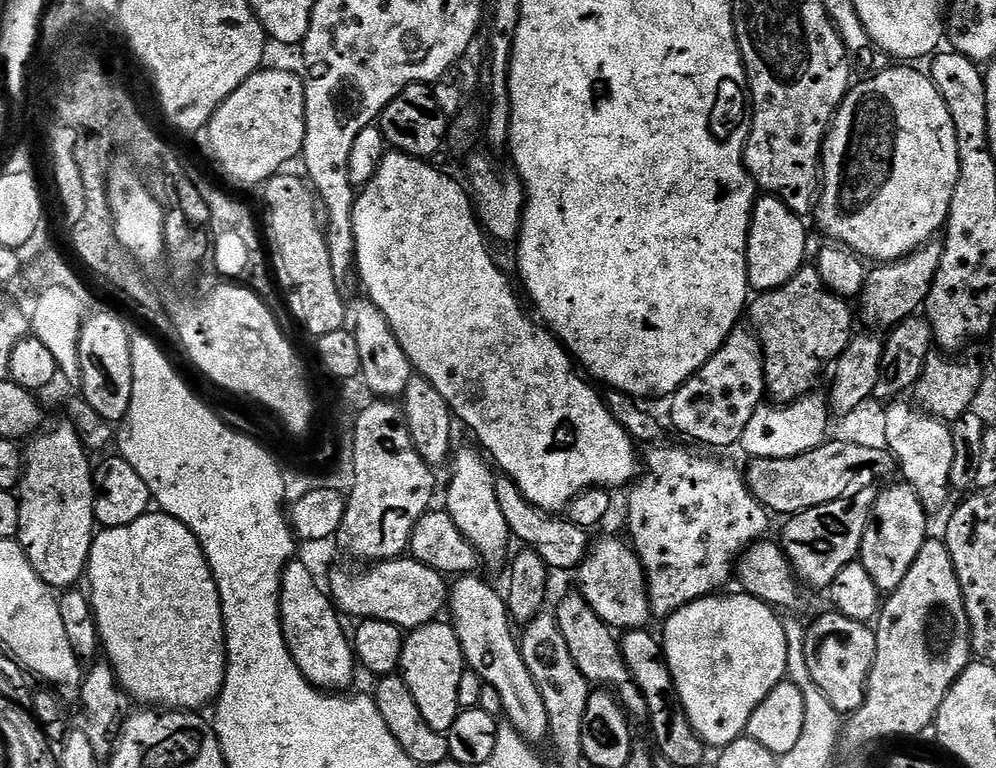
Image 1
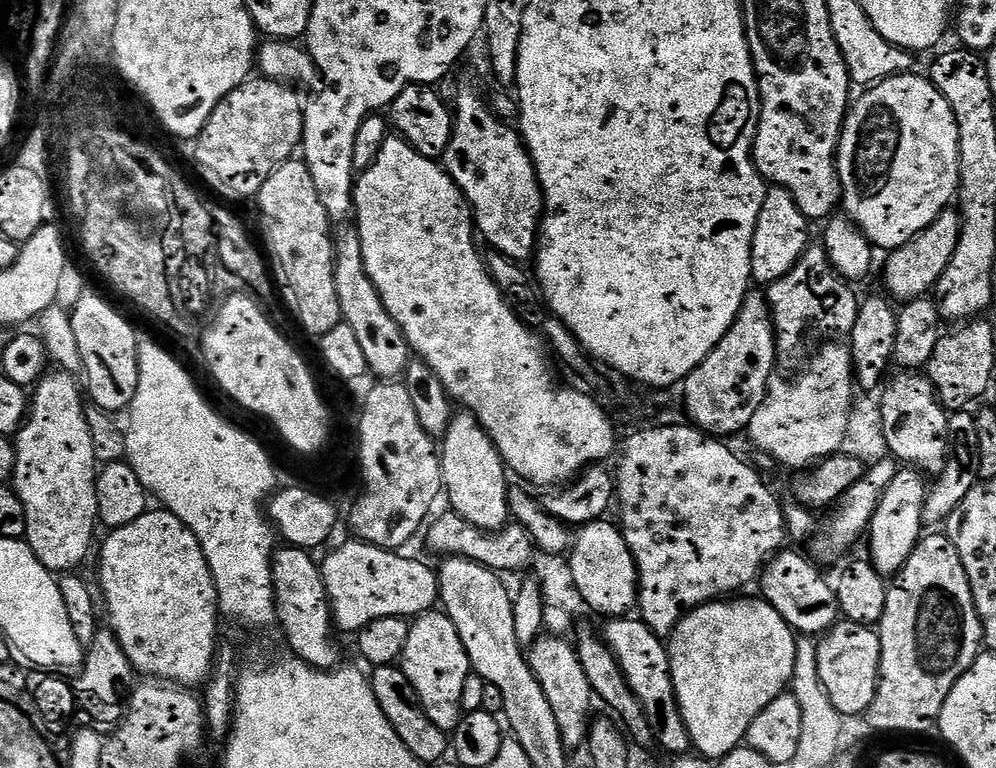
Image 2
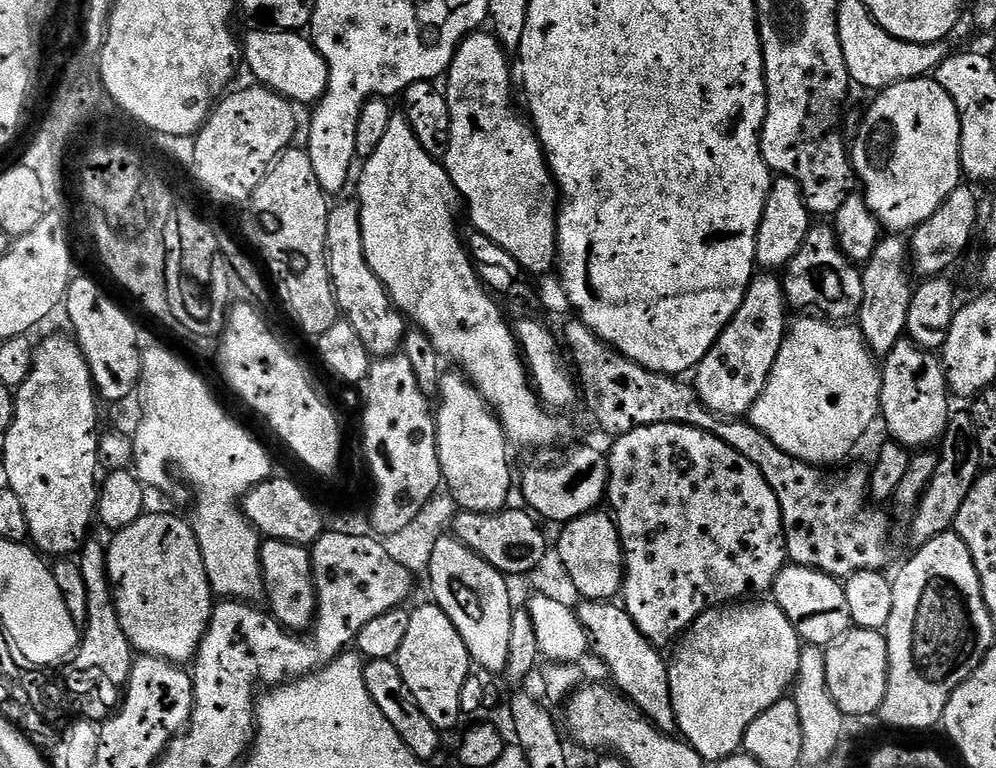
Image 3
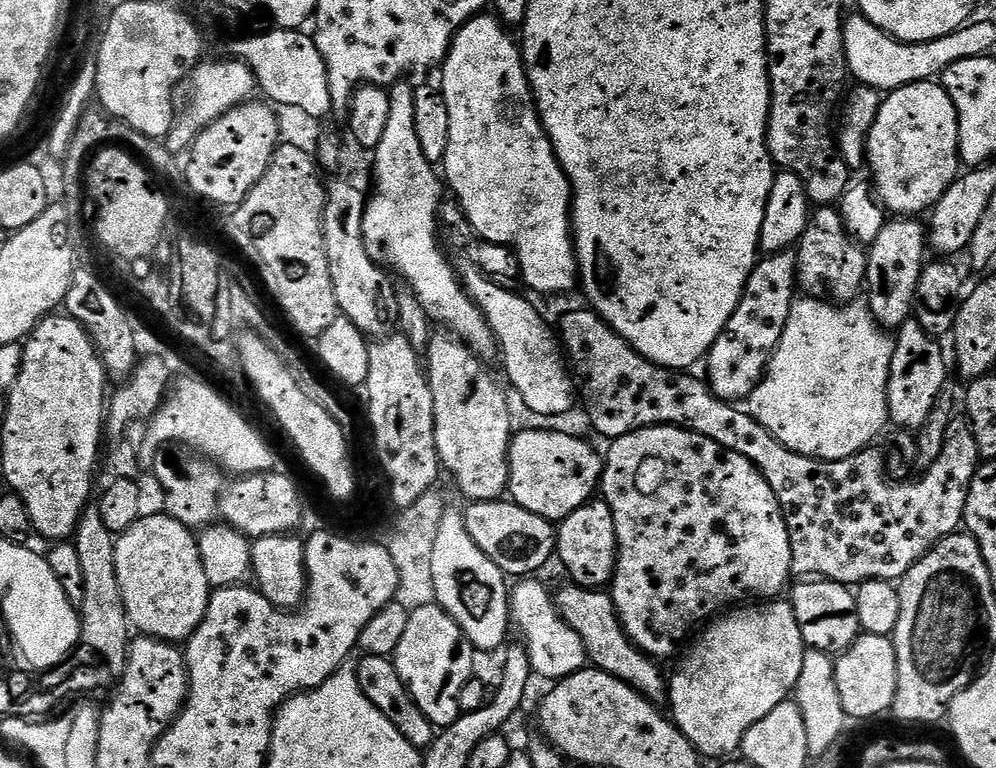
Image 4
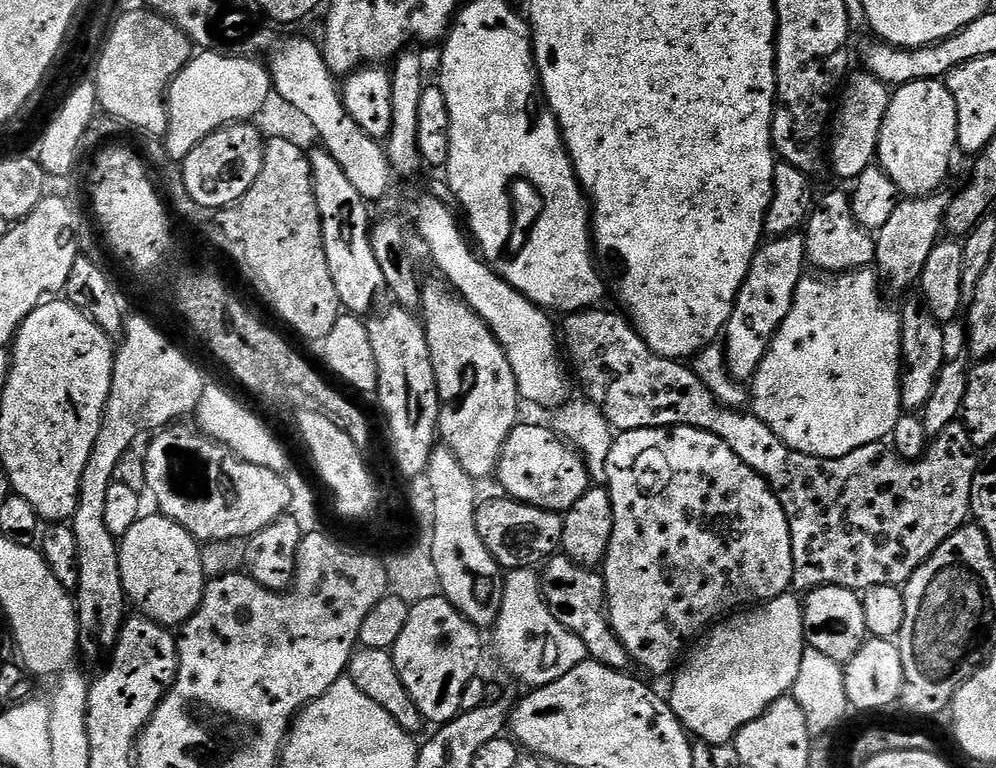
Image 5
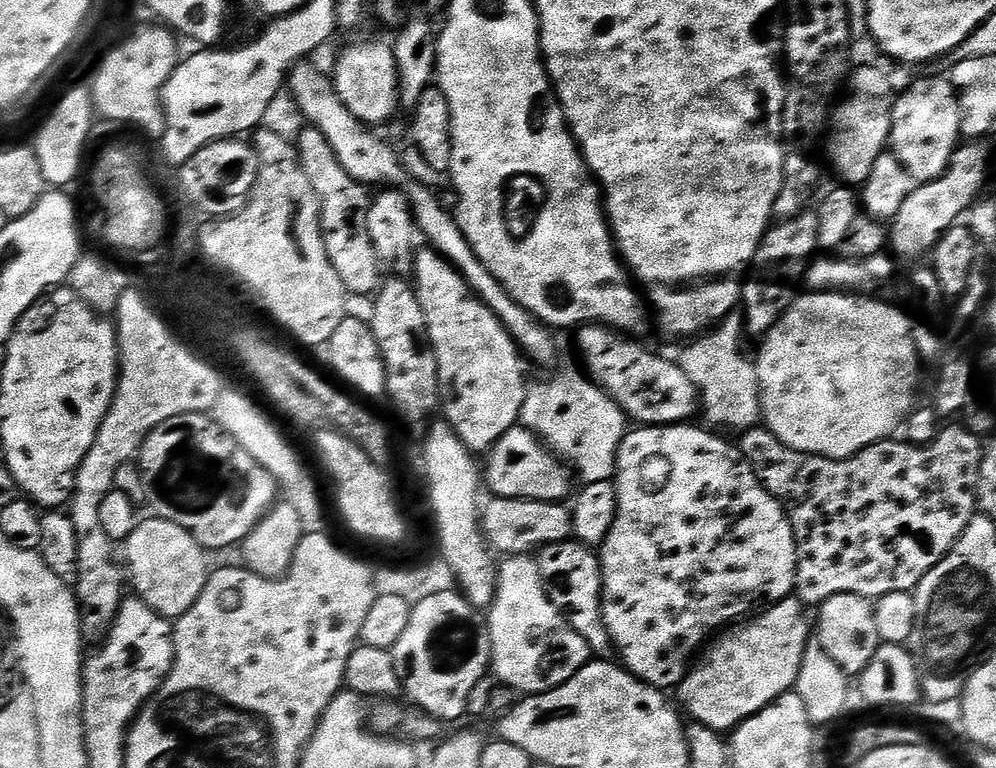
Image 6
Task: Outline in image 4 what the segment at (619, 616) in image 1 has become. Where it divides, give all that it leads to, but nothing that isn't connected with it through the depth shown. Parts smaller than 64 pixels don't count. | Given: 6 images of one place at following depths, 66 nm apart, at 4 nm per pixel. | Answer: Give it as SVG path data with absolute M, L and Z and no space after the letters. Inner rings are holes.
M593 498L574 514L559 521L556 529L556 555L565 564L571 583L582 588L603 589L616 574L616 527L614 514L602 498Z

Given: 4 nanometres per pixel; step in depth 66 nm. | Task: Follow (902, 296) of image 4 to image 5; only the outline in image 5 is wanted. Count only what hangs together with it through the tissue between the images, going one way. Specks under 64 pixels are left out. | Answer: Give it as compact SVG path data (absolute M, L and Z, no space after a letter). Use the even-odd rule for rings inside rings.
M944 194L904 198L899 201L890 214L886 226L875 233L876 262L875 271L885 285L888 284L896 292L904 292L919 281L922 270L926 266L926 258L930 258L930 250L939 244L946 228L949 197Z

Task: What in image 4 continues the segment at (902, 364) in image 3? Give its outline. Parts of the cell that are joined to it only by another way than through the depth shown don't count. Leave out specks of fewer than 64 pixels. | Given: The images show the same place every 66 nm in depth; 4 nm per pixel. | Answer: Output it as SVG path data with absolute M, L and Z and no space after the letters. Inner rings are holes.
M915 318L907 320L895 333L888 383L888 419L897 429L923 428L949 383L950 360L944 357L944 348L940 344L943 343L931 336Z

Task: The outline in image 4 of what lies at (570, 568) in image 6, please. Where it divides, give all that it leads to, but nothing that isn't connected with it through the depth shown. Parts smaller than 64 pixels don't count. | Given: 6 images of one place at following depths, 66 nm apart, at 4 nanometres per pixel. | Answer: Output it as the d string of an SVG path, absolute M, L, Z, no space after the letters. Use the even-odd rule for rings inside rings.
M565 583L560 593L555 593L554 603L561 618L574 630L584 643L591 667L600 668L614 678L626 682L631 688L637 688L651 704L668 704L668 685L666 676L660 673L661 665L647 656L641 648L624 632L611 595L607 591L595 588L582 588L578 584Z

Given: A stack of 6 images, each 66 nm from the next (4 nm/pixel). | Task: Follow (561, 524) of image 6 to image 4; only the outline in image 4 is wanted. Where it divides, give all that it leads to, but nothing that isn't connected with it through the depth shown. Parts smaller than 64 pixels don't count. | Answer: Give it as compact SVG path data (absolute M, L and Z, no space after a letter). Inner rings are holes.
M508 498L478 500L467 507L463 513L470 538L474 538L478 550L482 550L482 554L486 554L494 566L502 569L505 577L535 577L546 560L556 555L557 525L553 521L530 514L530 510L512 503Z

